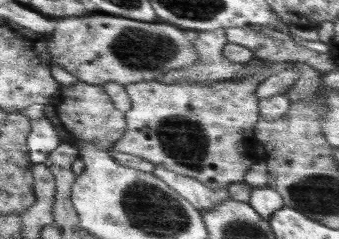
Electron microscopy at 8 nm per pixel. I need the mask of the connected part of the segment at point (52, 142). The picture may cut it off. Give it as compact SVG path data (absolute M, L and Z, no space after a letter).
M45 118L31 119L30 129L26 140L29 158L34 164L44 163L49 153L61 143L59 134Z

